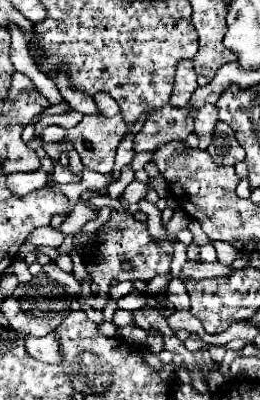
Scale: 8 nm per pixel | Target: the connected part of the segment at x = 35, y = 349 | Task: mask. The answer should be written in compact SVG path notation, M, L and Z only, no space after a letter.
M50 333L46 337L28 337L26 349L32 357L38 357L44 363L60 365L60 335Z

